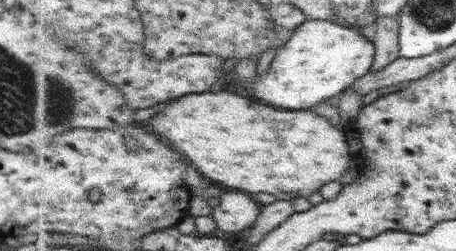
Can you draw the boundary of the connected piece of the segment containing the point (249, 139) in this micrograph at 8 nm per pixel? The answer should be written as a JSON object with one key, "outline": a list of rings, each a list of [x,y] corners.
{"outline":[[[234,91],[185,95],[171,100],[162,113],[151,119],[149,128],[168,137],[166,141],[172,141],[172,145],[186,153],[206,177],[252,193],[264,193],[270,189],[270,193],[280,200],[296,200],[298,195],[300,198],[310,197],[314,191],[324,187],[324,183],[342,179],[352,165],[353,154],[348,135],[330,119],[316,111],[290,111],[284,107],[278,109],[264,105]]]}

